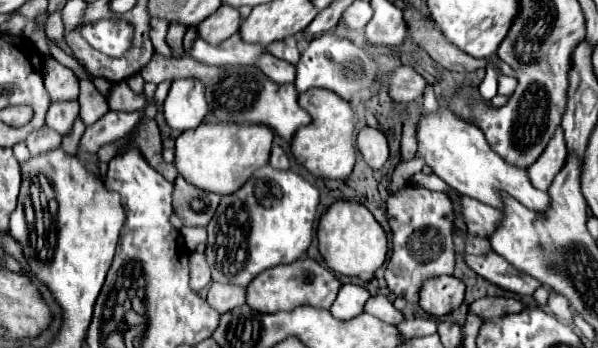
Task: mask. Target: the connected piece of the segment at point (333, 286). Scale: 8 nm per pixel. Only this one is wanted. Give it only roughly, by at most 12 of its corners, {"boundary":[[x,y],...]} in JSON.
{"boundary":[[305,256],[247,286],[261,312],[331,308],[341,284]]}

